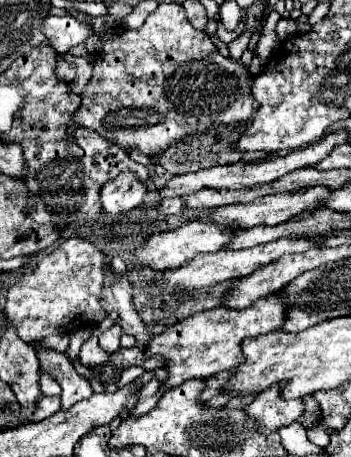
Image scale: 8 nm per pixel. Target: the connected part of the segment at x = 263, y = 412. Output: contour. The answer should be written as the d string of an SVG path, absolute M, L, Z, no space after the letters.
M267 387L267 391L261 391L257 399L245 407L251 417L255 417L261 423L263 433L275 433L277 429L291 425L293 421L299 421L299 417L305 411L303 399L285 401L279 395L277 387Z

